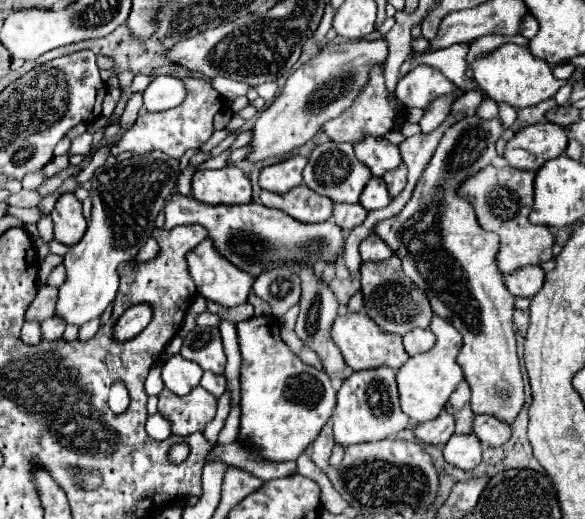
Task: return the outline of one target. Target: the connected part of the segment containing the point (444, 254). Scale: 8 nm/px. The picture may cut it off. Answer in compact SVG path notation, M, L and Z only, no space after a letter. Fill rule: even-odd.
M478 115L464 117L456 125L452 125L440 145L436 147L436 153L432 155L428 167L424 169L410 201L406 207L392 219L384 219L376 227L376 235L380 235L386 245L402 259L404 273L426 293L432 311L436 315L442 315L446 321L450 321L462 335L464 345L458 353L458 365L464 369L464 377L472 389L472 411L474 413L492 413L506 423L514 423L515 418L524 405L524 381L521 373L521 364L517 355L516 331L514 331L514 297L510 291L506 291L504 275L498 271L496 253L498 253L498 235L482 231L478 227L478 219L474 215L474 207L468 199L460 199L458 187L462 183L482 171L482 167L488 167L492 159L496 157L496 141L502 137L504 125L498 117L494 119L480 119Z

